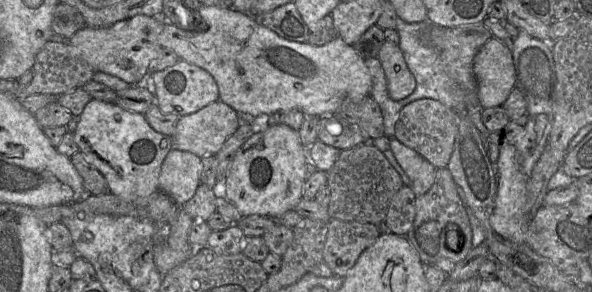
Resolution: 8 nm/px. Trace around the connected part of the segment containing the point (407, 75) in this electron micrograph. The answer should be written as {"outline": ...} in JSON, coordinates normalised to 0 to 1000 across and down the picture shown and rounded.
{"outline":[[[649,144],[637,199],[647,229],[659,332],[676,346],[693,329],[703,301],[703,271],[691,240],[674,158]]]}

